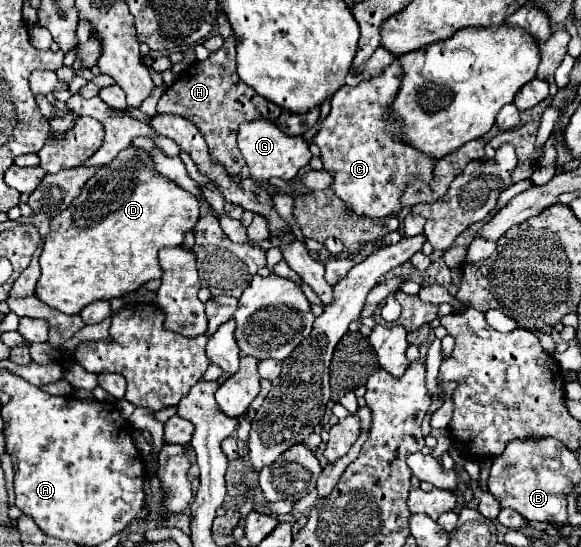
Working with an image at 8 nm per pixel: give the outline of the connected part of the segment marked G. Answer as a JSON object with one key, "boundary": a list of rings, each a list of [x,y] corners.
{"boundary":[[[256,119],[256,121],[248,121],[248,123],[240,125],[238,147],[246,159],[250,177],[260,183],[272,179],[272,177],[292,179],[312,159],[308,143],[302,137],[290,137],[290,135],[282,133],[274,123],[268,123],[266,119]]]}

